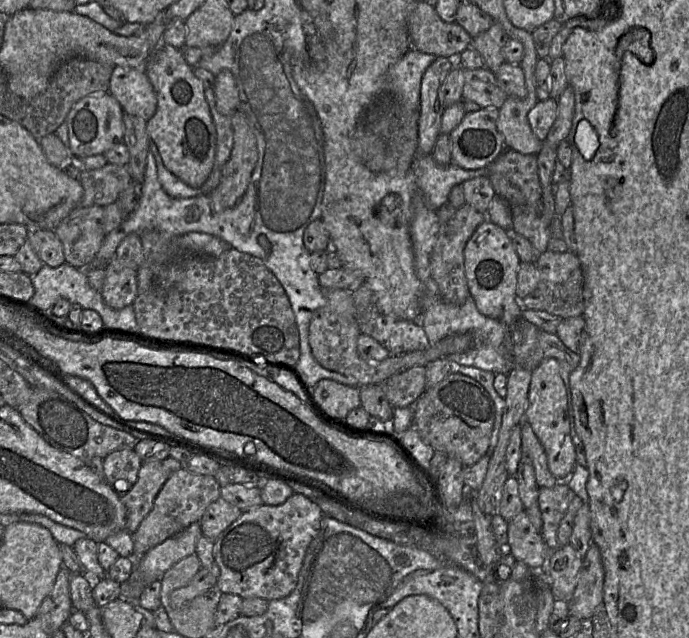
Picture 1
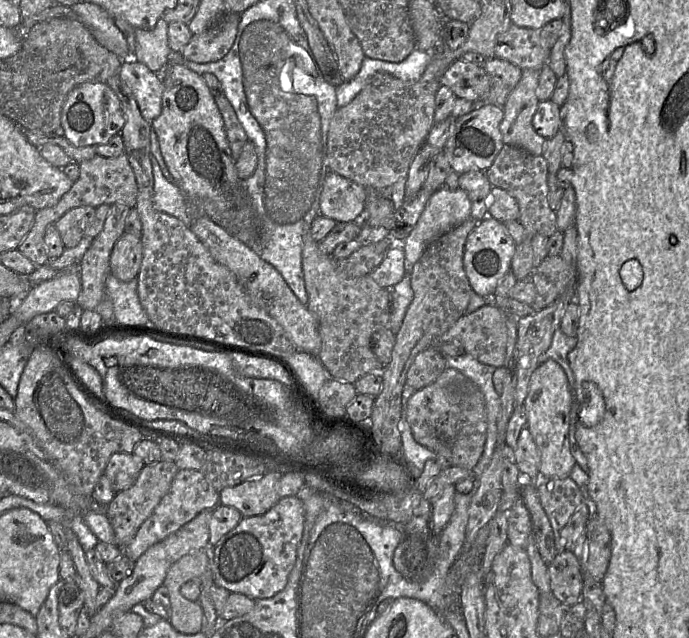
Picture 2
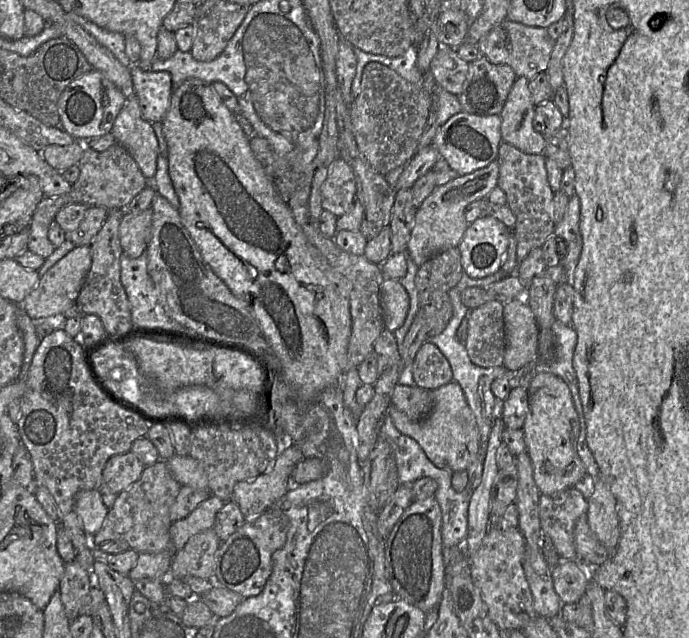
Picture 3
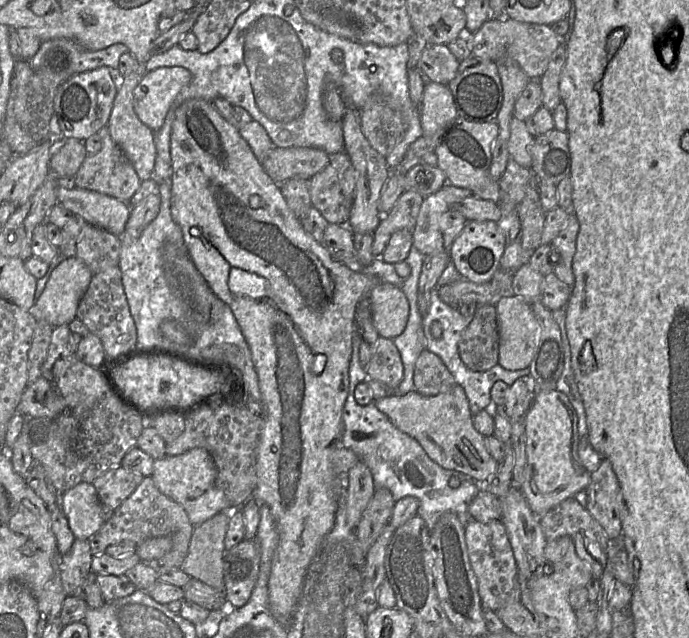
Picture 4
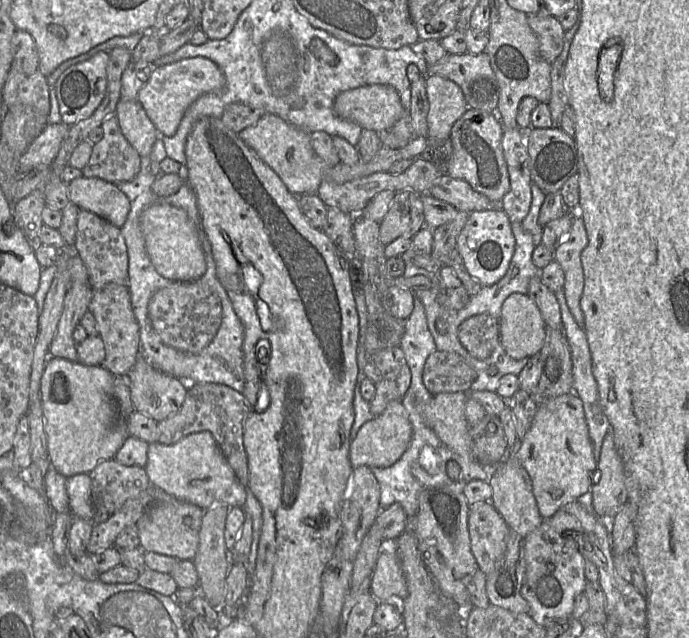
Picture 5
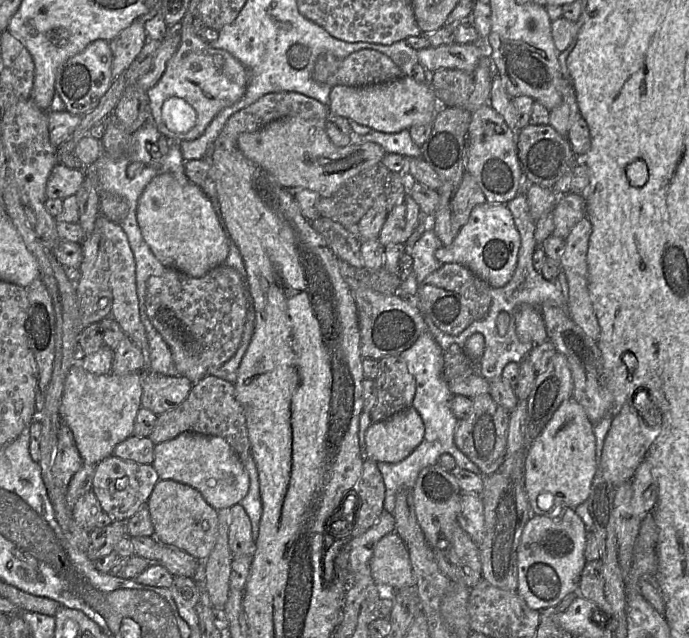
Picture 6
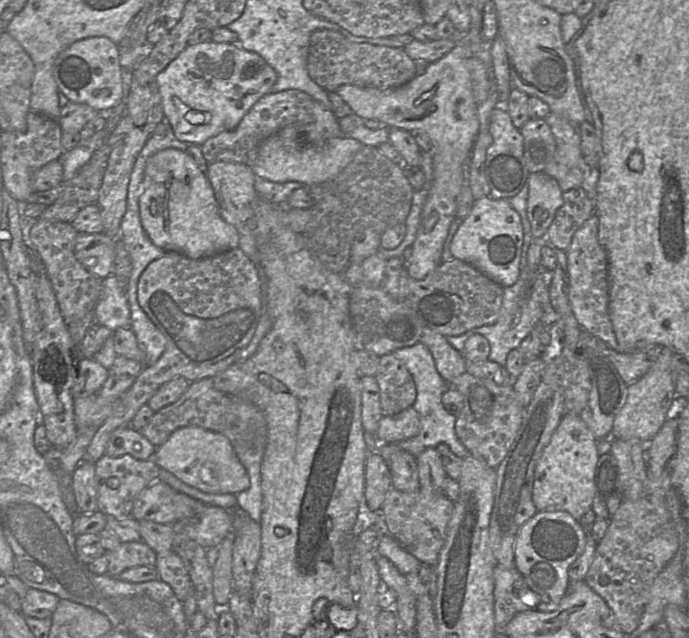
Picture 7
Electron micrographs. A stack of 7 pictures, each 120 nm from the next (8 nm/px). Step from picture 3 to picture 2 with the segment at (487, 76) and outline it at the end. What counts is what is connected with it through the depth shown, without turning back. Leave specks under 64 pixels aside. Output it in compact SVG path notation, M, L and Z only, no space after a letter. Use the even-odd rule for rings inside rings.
M500 58L485 59L483 67L490 80L489 93L483 103L503 107L509 94L520 81L522 70Z

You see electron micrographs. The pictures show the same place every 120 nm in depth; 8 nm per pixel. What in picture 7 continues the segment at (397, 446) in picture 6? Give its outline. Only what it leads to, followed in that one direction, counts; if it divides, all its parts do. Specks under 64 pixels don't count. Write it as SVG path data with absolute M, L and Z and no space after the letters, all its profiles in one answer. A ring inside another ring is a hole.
M409 407L395 415L383 416L375 437L381 442L396 444L415 437L419 431L419 415L413 407Z

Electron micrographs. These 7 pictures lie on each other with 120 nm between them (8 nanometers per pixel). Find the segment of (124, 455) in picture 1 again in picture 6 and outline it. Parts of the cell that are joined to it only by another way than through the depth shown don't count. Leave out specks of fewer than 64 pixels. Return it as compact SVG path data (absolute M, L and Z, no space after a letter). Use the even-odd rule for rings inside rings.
M110 455L95 465L92 488L101 509L113 520L127 521L144 504L147 504L159 476L152 464L140 464Z

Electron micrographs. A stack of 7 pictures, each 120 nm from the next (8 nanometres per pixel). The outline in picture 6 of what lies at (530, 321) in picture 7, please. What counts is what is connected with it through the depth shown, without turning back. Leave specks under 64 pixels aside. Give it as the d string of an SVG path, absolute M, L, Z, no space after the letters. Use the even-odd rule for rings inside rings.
M528 190L523 192L523 194L519 193L505 204L510 210L515 226L520 234L518 259L510 281L502 287L491 289L491 306L485 318L471 323L460 334L455 336L440 330L430 318L424 318L428 331L443 351L448 349L451 345L458 345L463 348L466 340L472 334L481 333L484 337L485 349L483 356L477 362L477 370L487 381L500 377L504 367L509 362L520 363L523 358L528 357L528 354L534 346L534 344L530 342L521 341L516 332L515 312L522 304L535 306L539 310L542 306L556 306L567 310L566 299L563 297L558 281L545 279L540 271L534 268L532 257L537 248L537 242L534 237L536 222L529 212L526 198L527 192Z

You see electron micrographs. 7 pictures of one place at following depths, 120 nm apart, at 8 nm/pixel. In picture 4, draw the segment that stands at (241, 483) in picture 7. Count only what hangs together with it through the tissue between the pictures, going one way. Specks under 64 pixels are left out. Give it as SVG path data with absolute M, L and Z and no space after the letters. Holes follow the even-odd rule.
M202 447L192 448L182 454L168 455L154 460L151 474L157 487L185 509L193 525L200 524L222 510L231 512L221 479L211 453Z

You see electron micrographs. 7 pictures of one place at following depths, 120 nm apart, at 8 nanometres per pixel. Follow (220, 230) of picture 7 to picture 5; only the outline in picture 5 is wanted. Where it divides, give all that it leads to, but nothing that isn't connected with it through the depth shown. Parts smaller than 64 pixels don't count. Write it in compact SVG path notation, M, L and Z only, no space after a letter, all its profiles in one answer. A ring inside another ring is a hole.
M156 201L139 219L148 256L156 271L171 281L198 280L206 271L202 246L194 223L182 208Z

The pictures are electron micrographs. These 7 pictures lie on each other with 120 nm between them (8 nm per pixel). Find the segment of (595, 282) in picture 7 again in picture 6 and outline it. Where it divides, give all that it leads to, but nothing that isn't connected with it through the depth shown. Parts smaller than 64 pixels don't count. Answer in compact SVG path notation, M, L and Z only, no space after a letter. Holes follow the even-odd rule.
M588 218L581 219L565 239L564 252L559 261L561 270L565 273L568 285L567 310L571 319L595 342L600 336L600 326L594 312L588 288L587 251L592 232Z

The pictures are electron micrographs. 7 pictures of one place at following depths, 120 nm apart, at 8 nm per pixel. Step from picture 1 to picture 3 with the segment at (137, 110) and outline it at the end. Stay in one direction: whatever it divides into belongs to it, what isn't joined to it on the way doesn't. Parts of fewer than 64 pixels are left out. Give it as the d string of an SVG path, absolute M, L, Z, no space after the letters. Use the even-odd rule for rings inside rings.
M137 64L129 70L142 117L150 123L161 122L170 105L171 75L166 71L143 69Z

